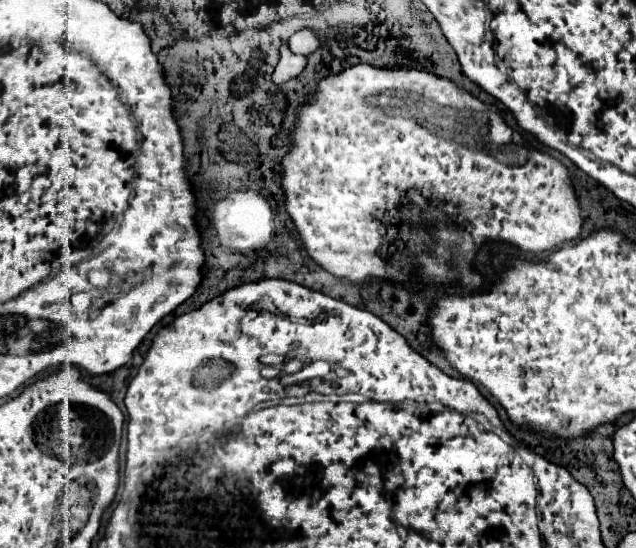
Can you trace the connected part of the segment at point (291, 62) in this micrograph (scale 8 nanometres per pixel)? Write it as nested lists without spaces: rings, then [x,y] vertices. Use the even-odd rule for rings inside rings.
[[[284,43],[284,45],[280,47],[280,61],[278,61],[276,69],[274,69],[272,81],[274,81],[276,85],[286,83],[286,81],[290,81],[290,79],[298,77],[298,75],[304,71],[304,67],[306,67],[306,65],[308,65],[308,57],[292,55],[290,47]]]

